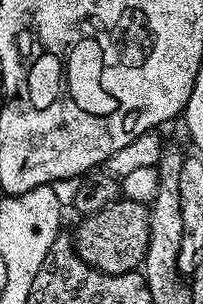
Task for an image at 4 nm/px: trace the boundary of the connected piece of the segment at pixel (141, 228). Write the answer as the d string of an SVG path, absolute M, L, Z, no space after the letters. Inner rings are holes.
M117 199L102 211L89 213L76 229L74 248L76 254L90 267L104 273L130 273L139 270L148 250L149 210L138 202Z

